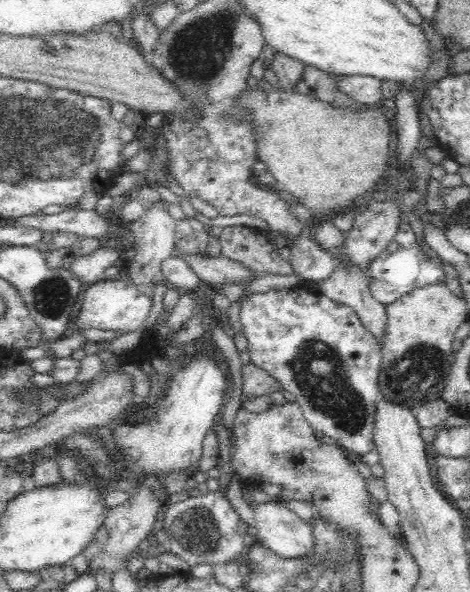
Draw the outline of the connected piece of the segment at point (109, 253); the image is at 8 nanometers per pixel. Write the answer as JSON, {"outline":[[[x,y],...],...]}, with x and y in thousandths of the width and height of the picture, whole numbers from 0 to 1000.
{"outline":[[[221,416],[202,426],[168,432],[149,454],[155,468],[166,470],[179,485],[213,475],[215,463],[223,459],[223,454],[245,446],[253,436],[253,426],[247,422],[253,421]]]}

